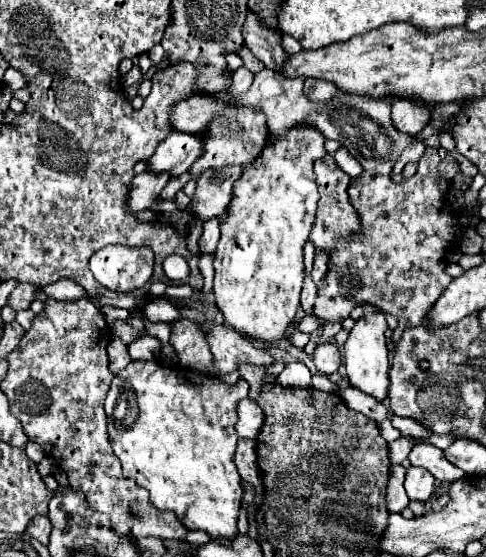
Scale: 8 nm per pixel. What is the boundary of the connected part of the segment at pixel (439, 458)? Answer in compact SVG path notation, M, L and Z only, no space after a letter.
M418 444L412 448L410 456L408 456L412 466L420 466L426 468L430 474L434 474L434 478L442 480L442 482L456 482L460 478L464 478L464 472L458 470L458 466L454 466L440 448L432 446L432 444Z

